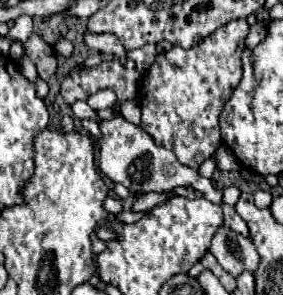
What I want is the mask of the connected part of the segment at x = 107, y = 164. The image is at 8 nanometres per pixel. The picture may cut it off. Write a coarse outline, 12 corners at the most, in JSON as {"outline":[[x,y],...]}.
{"outline":[[119,112],[99,122],[99,170],[141,196],[191,186],[225,206],[183,166]]}

